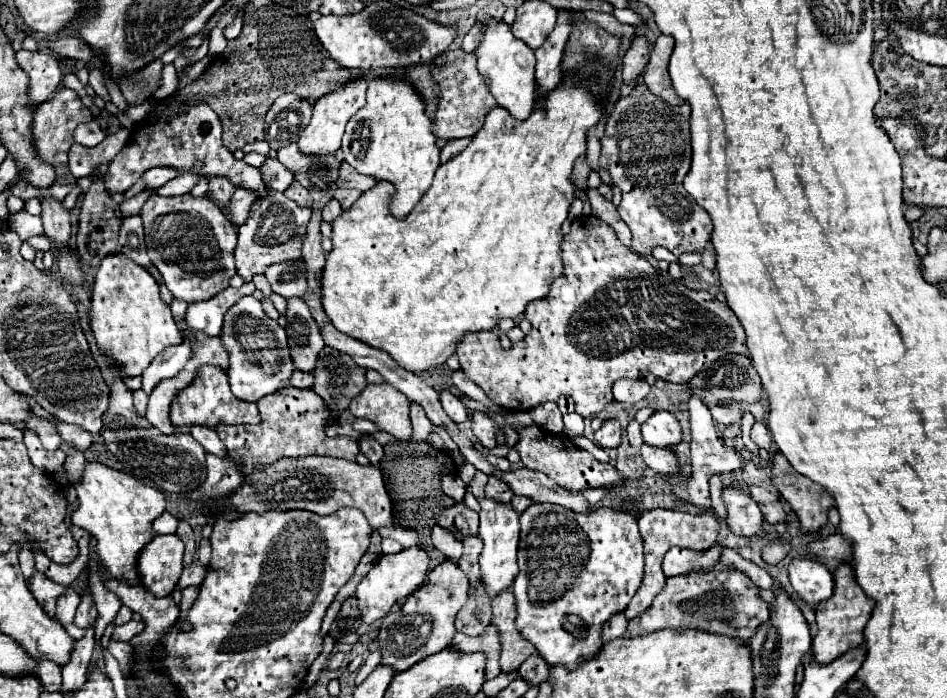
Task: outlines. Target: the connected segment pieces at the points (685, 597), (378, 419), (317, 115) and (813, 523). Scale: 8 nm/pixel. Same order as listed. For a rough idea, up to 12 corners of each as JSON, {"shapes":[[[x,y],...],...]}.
{"shapes":[[[715,563],[669,577],[629,631],[749,641],[769,619],[749,577]],[[389,383],[367,385],[349,405],[403,441],[411,401]],[[367,77],[339,83],[313,105],[299,151],[335,153],[365,103]],[[781,453],[771,481],[803,531],[827,523],[831,495],[799,475]]]}

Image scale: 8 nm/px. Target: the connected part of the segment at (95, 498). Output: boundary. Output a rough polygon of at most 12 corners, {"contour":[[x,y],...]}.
{"contour":[[103,463],[73,485],[73,525],[99,563],[137,579],[135,559],[165,511],[161,491]]}

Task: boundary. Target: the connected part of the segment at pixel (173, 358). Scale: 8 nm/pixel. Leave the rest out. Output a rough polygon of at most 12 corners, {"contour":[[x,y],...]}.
{"contour":[[191,343],[167,347],[143,371],[143,391],[175,377],[191,359]]}

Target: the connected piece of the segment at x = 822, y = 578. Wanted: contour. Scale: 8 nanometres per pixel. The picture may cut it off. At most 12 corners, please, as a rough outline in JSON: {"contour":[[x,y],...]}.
{"contour":[[793,559],[789,581],[809,605],[833,595],[833,575],[819,561]]}

